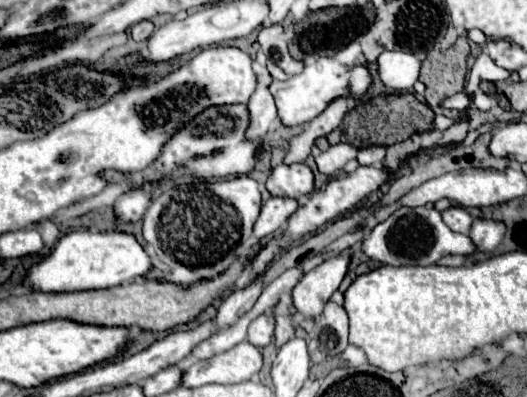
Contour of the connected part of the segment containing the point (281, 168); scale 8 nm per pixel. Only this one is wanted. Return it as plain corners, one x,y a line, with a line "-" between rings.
292,163
278,165
266,179
266,189
272,197
300,197
308,195
314,187
314,175
308,165

